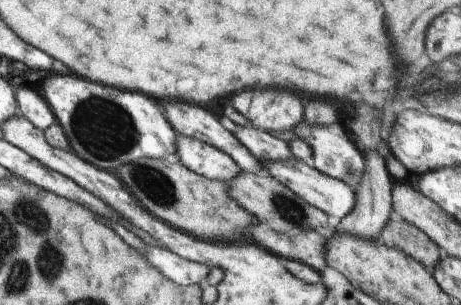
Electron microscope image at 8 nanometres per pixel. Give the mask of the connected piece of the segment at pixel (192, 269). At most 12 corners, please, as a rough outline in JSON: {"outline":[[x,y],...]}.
{"outline":[[149,245],[146,262],[176,284],[201,285],[210,271]]}

